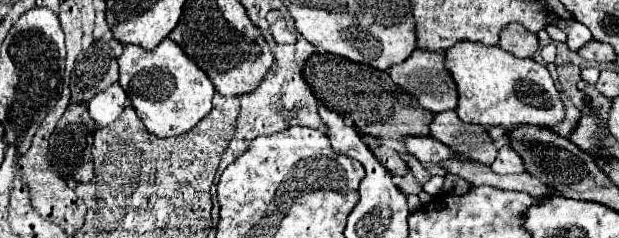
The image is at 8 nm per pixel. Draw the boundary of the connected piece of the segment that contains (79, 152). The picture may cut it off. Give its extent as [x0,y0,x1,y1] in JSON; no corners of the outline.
[47,104,95,182]

